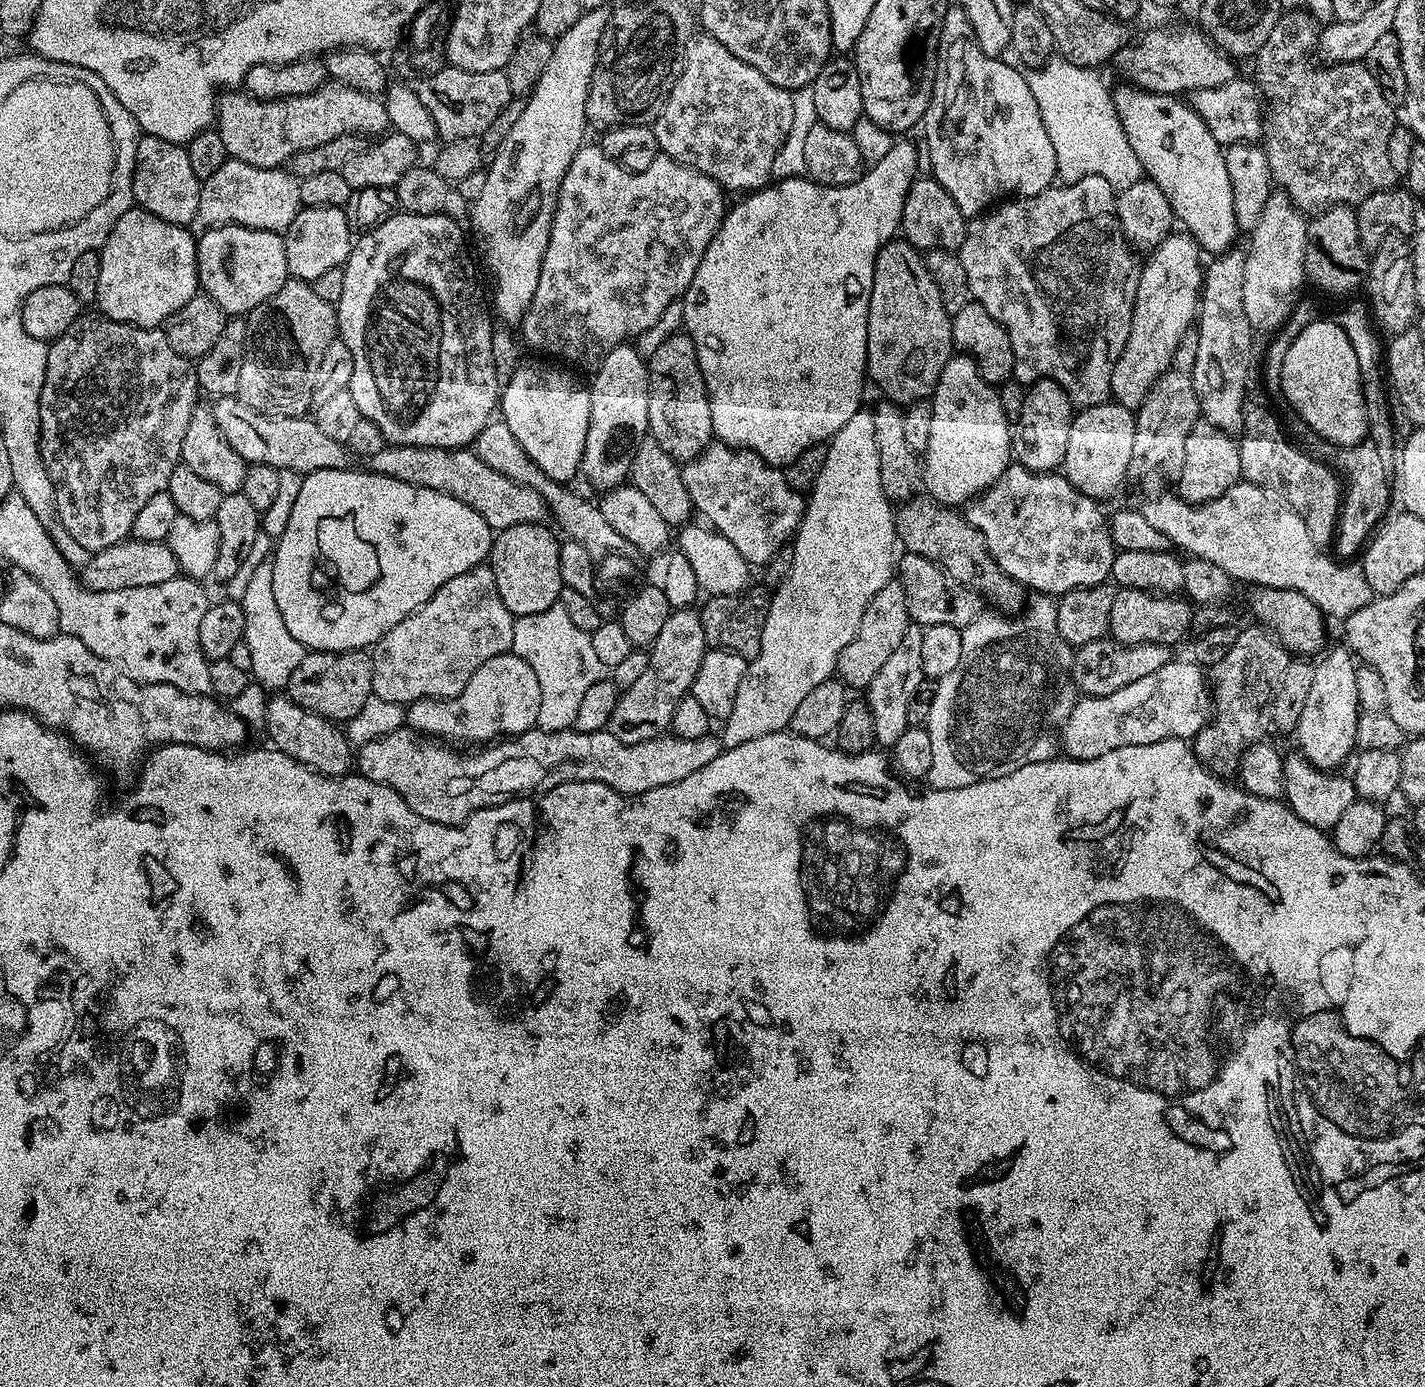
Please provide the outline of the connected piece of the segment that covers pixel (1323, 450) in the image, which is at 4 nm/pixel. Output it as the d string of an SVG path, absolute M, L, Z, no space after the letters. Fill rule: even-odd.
M1307 422L1296 424L1296 434L1293 441L1303 448L1309 456L1315 456L1331 466L1342 477L1342 503L1340 515L1336 522L1334 537L1335 555L1340 558L1352 558L1367 545L1370 537L1379 528L1381 520L1388 515L1388 475L1390 469L1382 466L1382 457L1378 455L1378 446L1374 446L1371 438L1365 438L1349 448L1341 448L1332 444L1313 430L1310 425L1304 428ZM1344 475L1344 476L1343 476ZM1340 555L1340 556L1339 556Z

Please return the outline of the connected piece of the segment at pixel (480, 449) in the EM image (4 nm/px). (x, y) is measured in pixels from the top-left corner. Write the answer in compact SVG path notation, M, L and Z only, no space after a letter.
M503 418L489 420L488 425L482 430L482 434L478 434L474 451L478 458L482 458L482 462L486 462L486 466L490 466L490 470L498 470L498 474L506 474L506 478L510 478L522 486L530 486L547 502L549 509L565 508L570 515L574 516L576 525L599 525L601 523L599 509L595 503L587 504L578 493L568 489L571 487L565 486L561 481L551 480L549 476L542 474L542 470L538 470L536 463L529 458L526 450L522 450L518 438L514 438L510 426L506 426Z

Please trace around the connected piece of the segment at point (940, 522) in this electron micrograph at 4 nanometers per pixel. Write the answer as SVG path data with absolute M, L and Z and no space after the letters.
M917 494L895 509L896 539L904 552L913 552L934 562L952 580L983 598L993 609L1016 614L1025 607L1026 589L996 565L982 534L970 526L959 511L940 504L933 496Z

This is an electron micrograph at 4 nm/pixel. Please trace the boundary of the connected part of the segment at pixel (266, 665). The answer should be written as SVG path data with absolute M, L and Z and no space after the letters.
M265 558L252 573L247 573L248 581L244 584L244 593L238 596L238 603L244 615L243 644L249 647L250 672L255 683L265 690L284 690L288 687L290 674L298 670L298 662L302 662L305 646L286 630L286 622L282 622L282 614L278 610L278 602L274 602L274 574L272 561Z

